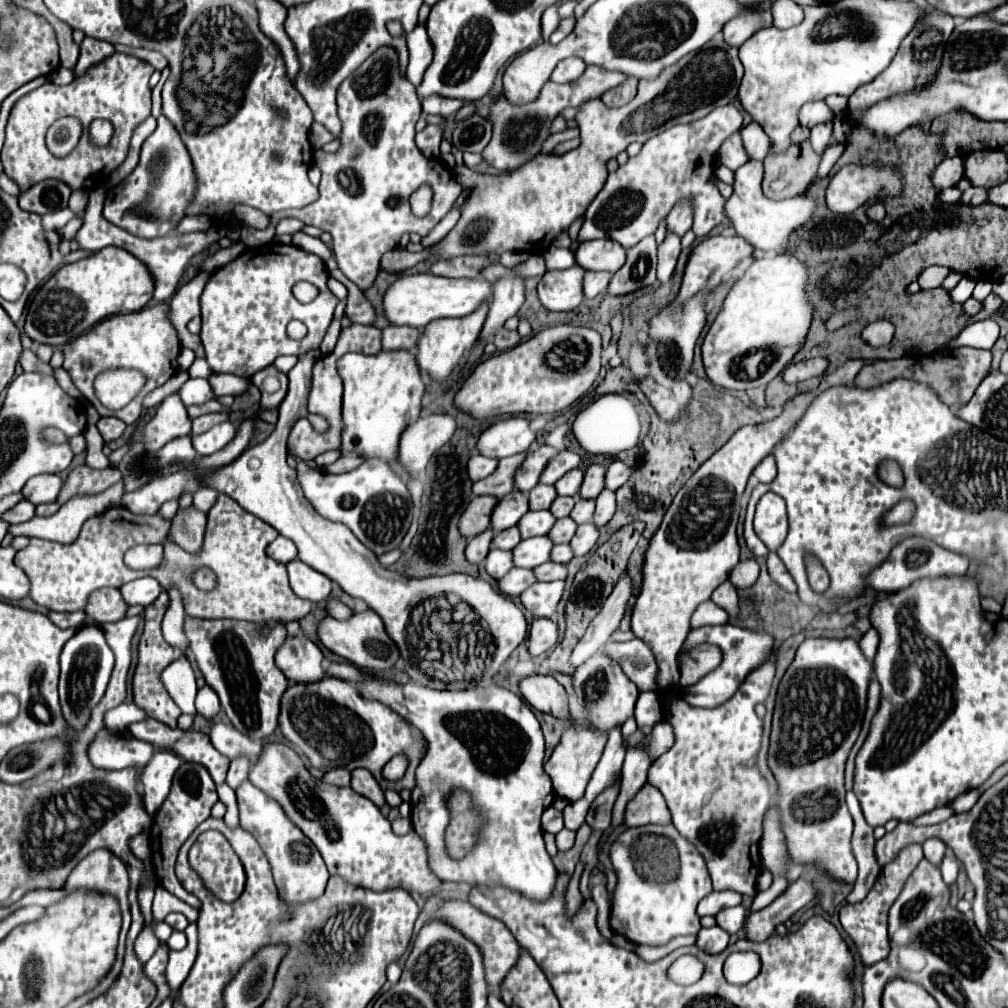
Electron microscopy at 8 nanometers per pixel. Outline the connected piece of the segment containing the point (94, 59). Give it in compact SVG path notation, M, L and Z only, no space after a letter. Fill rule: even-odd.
M85 37L83 43L81 43L81 55L79 55L79 61L73 69L75 77L83 77L93 65L101 63L103 59L111 57L115 53L113 45L111 43L105 43L105 41L97 41L97 39L89 39Z

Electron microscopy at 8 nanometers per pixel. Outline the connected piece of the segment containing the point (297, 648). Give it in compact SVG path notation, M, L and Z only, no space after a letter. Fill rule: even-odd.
M305 635L287 637L275 655L277 667L289 681L297 683L313 683L321 679L325 675L325 671L321 669L321 661L321 649Z

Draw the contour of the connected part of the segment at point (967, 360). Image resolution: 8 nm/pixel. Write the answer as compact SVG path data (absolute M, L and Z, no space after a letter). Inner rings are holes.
M957 347L945 355L951 359L945 359L945 357L939 357L939 359L905 357L905 359L895 359L895 361L875 361L875 363L863 365L859 375L855 377L855 385L875 387L875 385L885 383L895 377L907 377L907 379L917 379L921 383L929 383L937 391L937 395L941 395L941 401L945 401L947 405L965 405L973 397L981 379L985 379L985 375L989 373L991 351L983 351L983 349L975 349L975 347Z

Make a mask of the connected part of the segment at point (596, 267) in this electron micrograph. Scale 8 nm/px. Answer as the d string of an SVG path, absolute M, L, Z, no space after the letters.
M613 239L583 241L583 243L579 243L579 247L575 251L577 265L591 269L591 271L611 271L611 273L615 273L617 269L623 267L625 259L627 259L627 249L621 247Z

